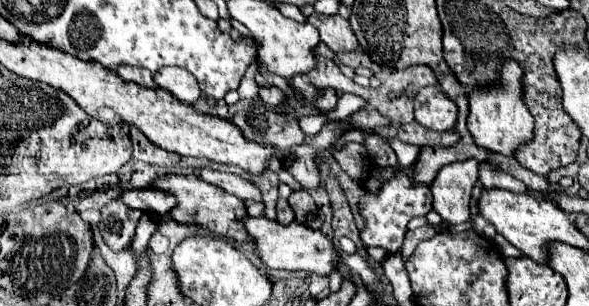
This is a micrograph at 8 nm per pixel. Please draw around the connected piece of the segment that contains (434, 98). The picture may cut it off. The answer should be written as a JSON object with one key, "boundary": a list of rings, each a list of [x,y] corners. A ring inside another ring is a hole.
{"boundary":[[[423,87],[415,97],[415,121],[433,131],[449,131],[455,125],[457,107],[439,87]]]}

